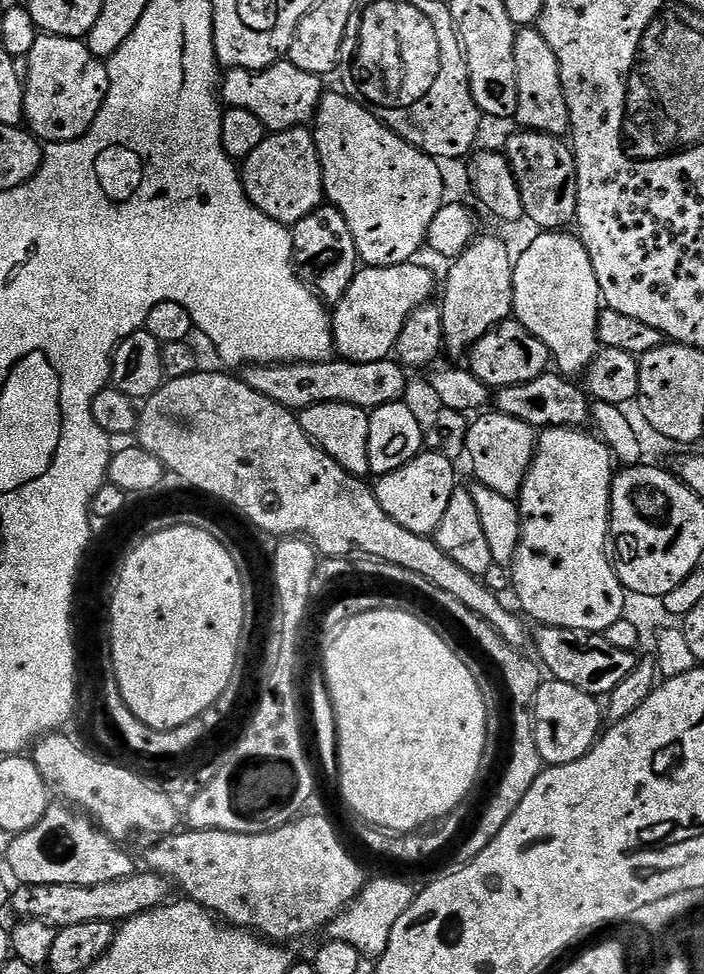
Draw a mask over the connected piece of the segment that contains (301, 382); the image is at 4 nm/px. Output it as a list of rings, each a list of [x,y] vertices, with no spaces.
[[[333,358],[322,362],[297,364],[249,364],[243,369],[242,379],[250,390],[278,402],[289,410],[303,410],[322,402],[342,402],[371,410],[387,404],[399,404],[408,392],[408,376],[403,364],[395,359],[355,364]]]

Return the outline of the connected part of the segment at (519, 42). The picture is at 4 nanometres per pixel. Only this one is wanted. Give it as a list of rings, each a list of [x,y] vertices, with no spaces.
[[[529,26],[517,31],[514,42],[514,62],[518,78],[518,110],[514,120],[521,129],[530,132],[545,132],[551,136],[563,137],[570,128],[568,103],[564,97],[562,74],[558,58],[540,33],[539,27]]]

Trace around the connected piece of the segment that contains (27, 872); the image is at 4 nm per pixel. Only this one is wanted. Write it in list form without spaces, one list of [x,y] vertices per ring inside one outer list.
[[[49,806],[38,826],[11,839],[6,858],[17,883],[92,886],[124,880],[136,874],[138,866],[121,849],[122,846],[99,824],[72,808]]]

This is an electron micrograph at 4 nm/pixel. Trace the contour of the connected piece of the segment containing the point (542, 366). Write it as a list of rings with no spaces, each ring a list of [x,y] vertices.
[[[515,318],[503,320],[498,326],[482,334],[482,338],[478,338],[478,342],[467,353],[466,359],[471,372],[492,390],[525,384],[545,375],[550,368],[547,346]]]

